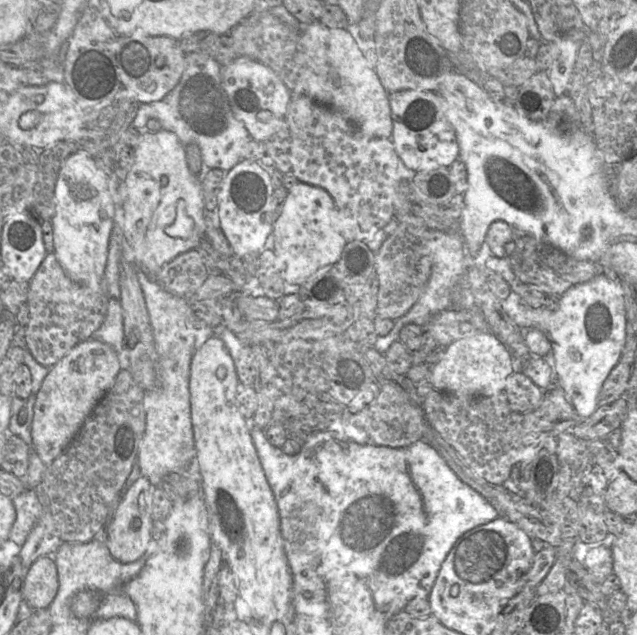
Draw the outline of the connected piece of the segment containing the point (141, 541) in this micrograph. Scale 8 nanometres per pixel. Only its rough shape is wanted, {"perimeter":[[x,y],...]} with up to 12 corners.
{"perimeter":[[144,476],[128,489],[102,538],[131,563],[152,542],[151,491]]}

